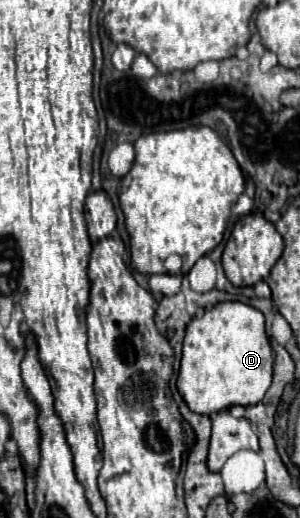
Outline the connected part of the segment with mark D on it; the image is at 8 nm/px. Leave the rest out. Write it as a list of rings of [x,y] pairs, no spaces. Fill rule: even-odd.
[[[220,302],[186,326],[176,386],[192,412],[208,416],[234,404],[258,404],[272,384],[272,364],[264,314],[242,302]]]

